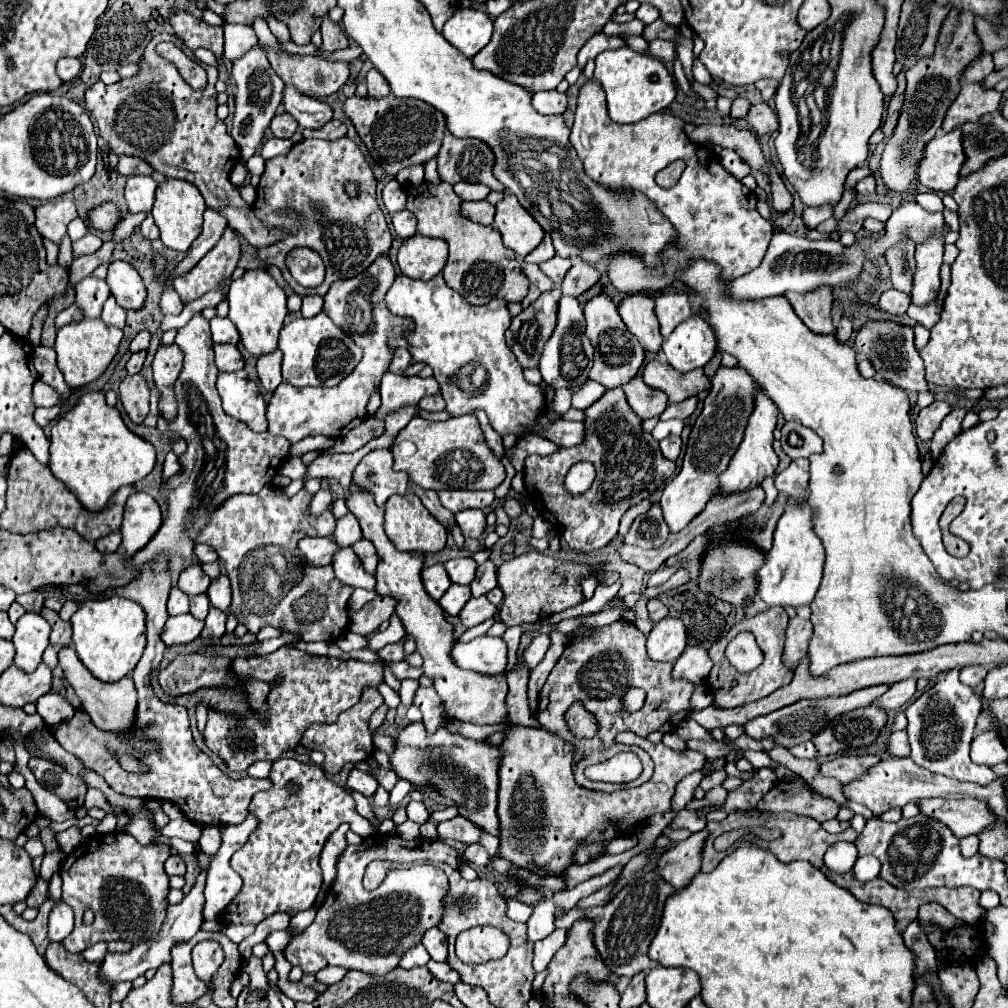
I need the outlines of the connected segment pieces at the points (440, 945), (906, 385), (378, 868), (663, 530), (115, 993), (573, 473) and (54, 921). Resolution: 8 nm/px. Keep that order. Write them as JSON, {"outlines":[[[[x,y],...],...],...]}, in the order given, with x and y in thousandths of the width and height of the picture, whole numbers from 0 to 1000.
{"outlines":[[[[428,921],[420,927],[420,933],[418,937],[424,940],[426,948],[434,954],[438,952],[443,952],[443,933],[441,933],[441,927],[436,923],[436,921]]],[[[864,317],[850,327],[846,345],[848,349],[854,349],[864,357],[868,365],[868,375],[878,377],[898,389],[920,389],[922,387],[922,381],[918,377],[918,363],[908,345],[904,323],[896,323],[884,317]]],[[[372,853],[364,859],[360,870],[360,880],[364,884],[372,883],[380,875],[383,866],[389,862],[405,862],[404,856],[391,856],[383,853]]],[[[648,500],[644,508],[632,512],[624,524],[624,528],[618,532],[618,540],[626,542],[638,542],[638,544],[654,544],[660,540],[664,532],[664,524],[658,516],[658,508],[654,500]]],[[[120,974],[120,976],[116,976],[116,978],[110,980],[110,992],[112,992],[112,994],[122,994],[124,988],[126,988],[130,982],[132,982],[132,976],[130,976],[130,974]]],[[[578,456],[578,458],[568,460],[568,464],[564,464],[564,468],[561,472],[561,484],[568,492],[574,492],[576,488],[582,488],[586,484],[588,476],[590,476],[590,464],[588,464],[588,460],[582,460]]],[[[57,897],[49,909],[49,935],[63,935],[72,925],[72,901]]]]}

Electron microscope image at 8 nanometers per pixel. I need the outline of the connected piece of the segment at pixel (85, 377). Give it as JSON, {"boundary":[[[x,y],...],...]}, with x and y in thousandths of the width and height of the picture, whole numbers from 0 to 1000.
{"boundary":[[[82,315],[80,319],[63,323],[57,329],[55,349],[57,349],[57,363],[63,369],[64,379],[70,385],[78,385],[78,383],[84,383],[84,381],[96,377],[104,369],[104,365],[108,363],[112,353],[116,351],[120,335],[122,335],[122,329],[114,323],[106,323],[100,315],[96,315],[96,317]]]}

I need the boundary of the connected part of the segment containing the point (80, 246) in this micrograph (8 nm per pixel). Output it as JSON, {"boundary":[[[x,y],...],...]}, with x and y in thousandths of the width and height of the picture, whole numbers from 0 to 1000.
{"boundary":[[[86,230],[82,236],[72,240],[72,257],[82,252],[91,252],[92,250],[96,249],[101,242],[102,239],[95,232]]]}

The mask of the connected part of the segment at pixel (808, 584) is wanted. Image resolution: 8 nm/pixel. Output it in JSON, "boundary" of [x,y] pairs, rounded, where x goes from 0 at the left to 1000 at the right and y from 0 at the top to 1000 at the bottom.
{"boundary":[[[801,500],[783,502],[779,510],[773,514],[769,530],[767,530],[767,544],[761,550],[757,563],[751,567],[753,571],[753,593],[761,601],[801,601],[807,597],[816,569],[816,542],[814,536],[807,528],[805,520],[805,504]]]}

